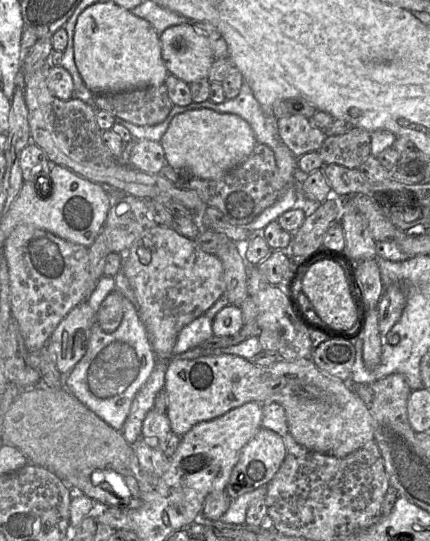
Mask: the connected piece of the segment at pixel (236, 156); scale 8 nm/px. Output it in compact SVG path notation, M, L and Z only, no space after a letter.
M211 109L189 110L174 116L160 143L166 163L184 179L220 180L252 153L257 142L240 116Z

